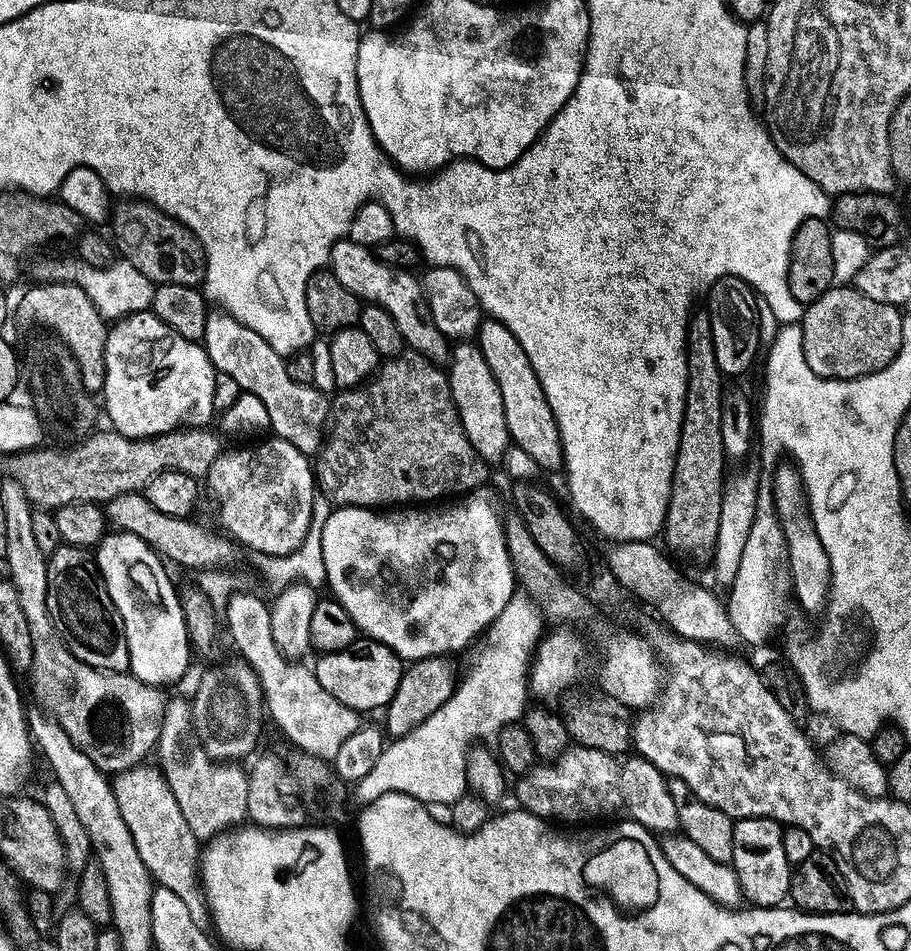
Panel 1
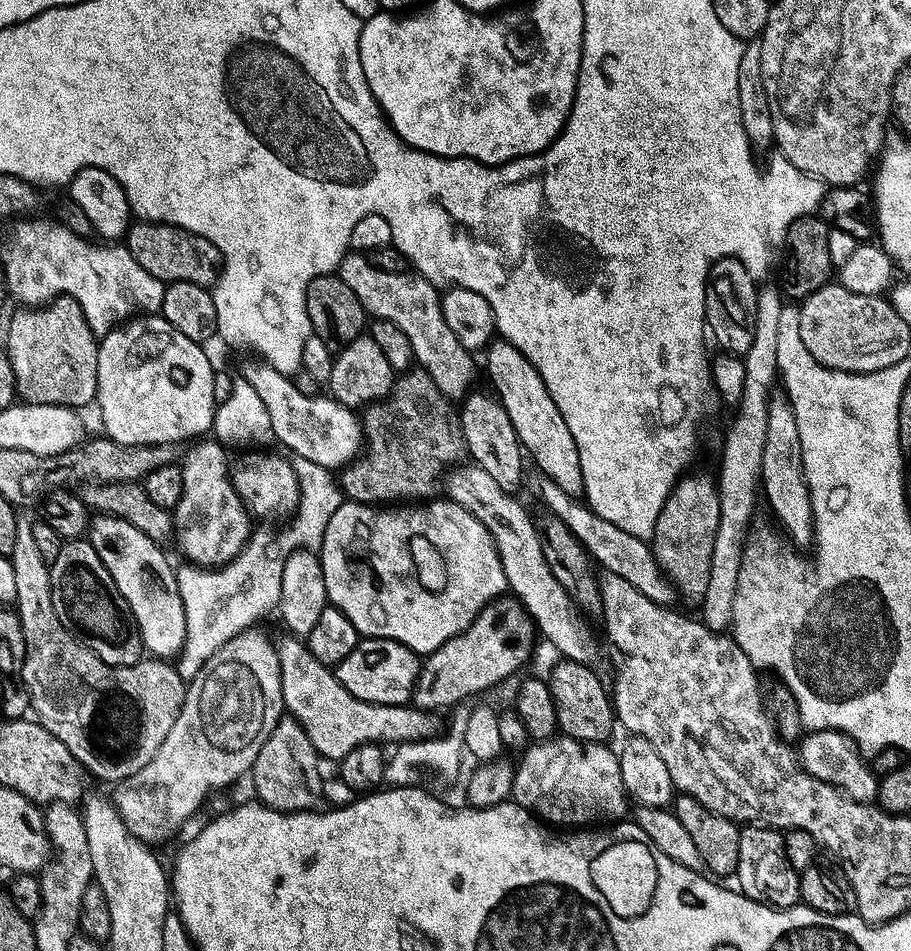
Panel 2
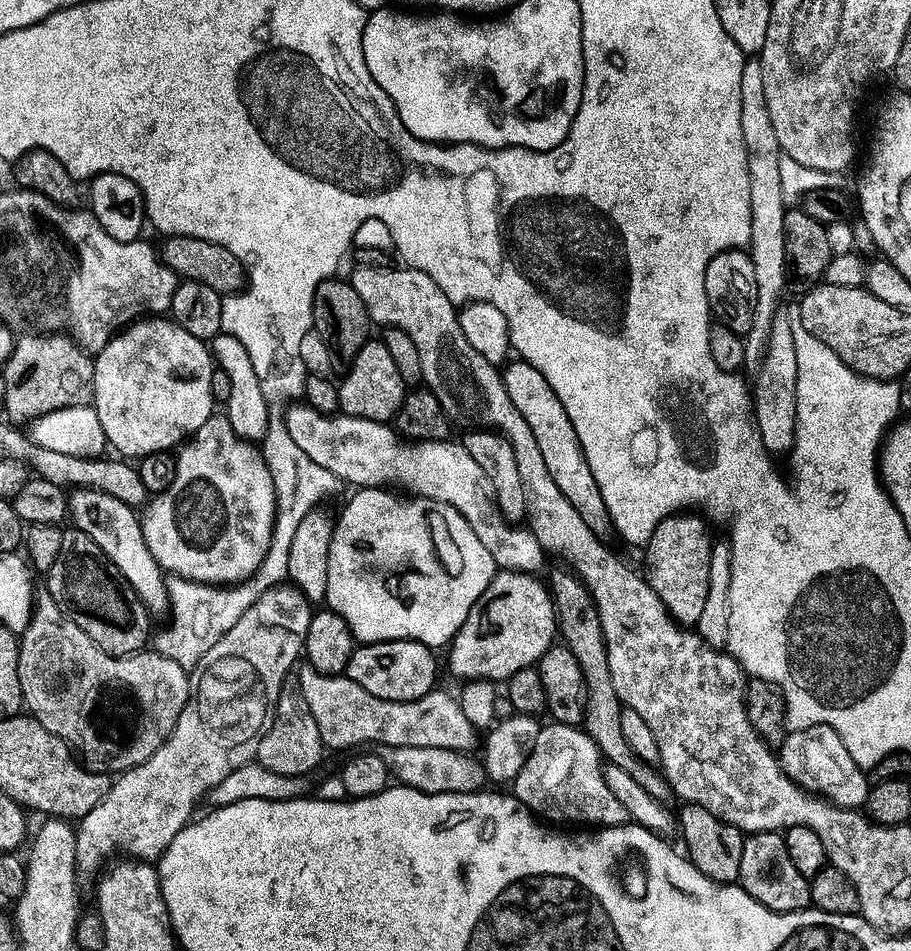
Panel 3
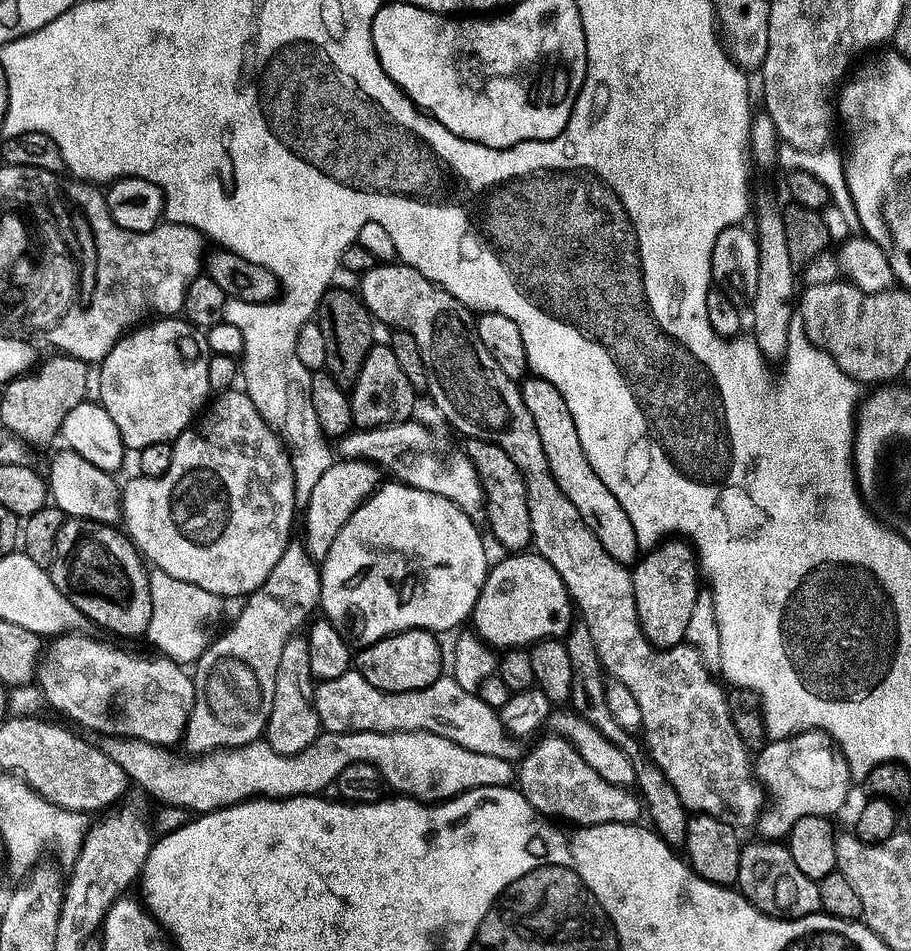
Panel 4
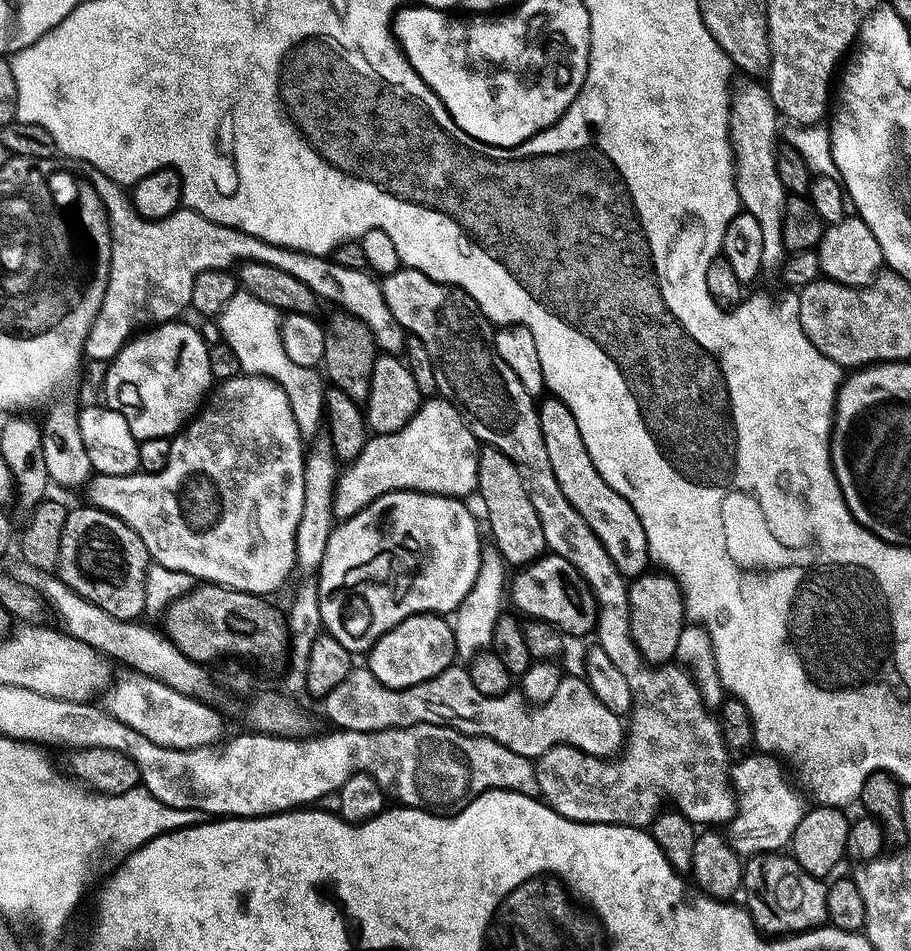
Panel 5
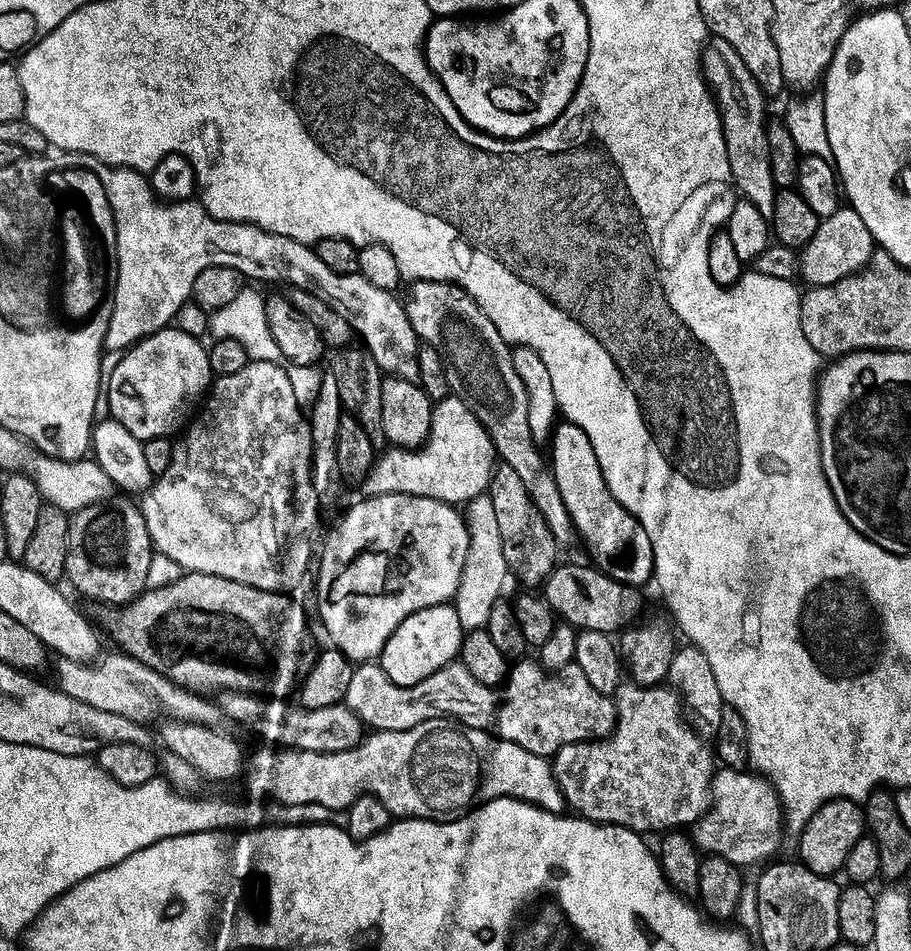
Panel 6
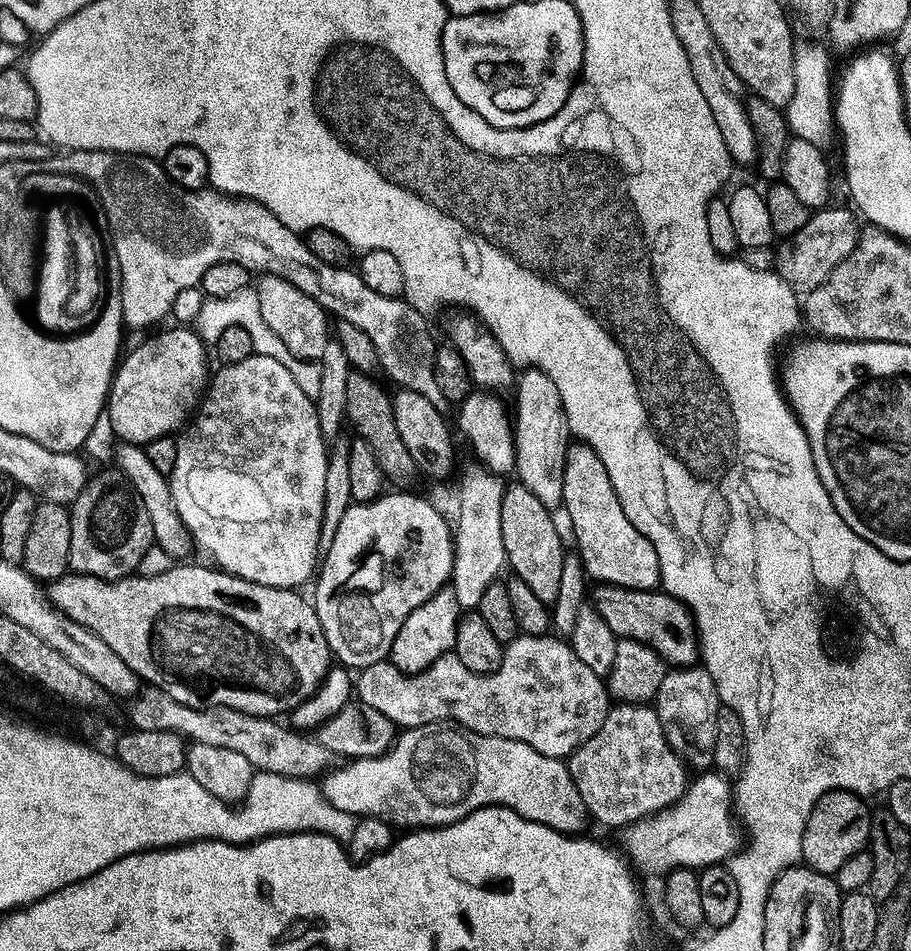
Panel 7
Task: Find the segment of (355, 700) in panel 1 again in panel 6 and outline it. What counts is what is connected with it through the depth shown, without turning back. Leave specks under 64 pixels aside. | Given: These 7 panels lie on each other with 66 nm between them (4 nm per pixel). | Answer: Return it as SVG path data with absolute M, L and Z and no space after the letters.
M451 603L418 610L418 614L406 618L406 622L394 630L390 642L386 642L382 650L379 666L392 684L403 688L418 686L418 682L426 682L426 678L438 674L438 670L461 659L465 635L458 610Z

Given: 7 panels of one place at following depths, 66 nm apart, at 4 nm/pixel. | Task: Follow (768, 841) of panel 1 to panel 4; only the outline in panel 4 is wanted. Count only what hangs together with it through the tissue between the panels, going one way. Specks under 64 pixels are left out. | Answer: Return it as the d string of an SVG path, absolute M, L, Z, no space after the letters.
M780 842L745 843L741 847L742 870L738 891L760 912L776 920L801 920L821 911L820 885L798 870L791 857L791 850Z

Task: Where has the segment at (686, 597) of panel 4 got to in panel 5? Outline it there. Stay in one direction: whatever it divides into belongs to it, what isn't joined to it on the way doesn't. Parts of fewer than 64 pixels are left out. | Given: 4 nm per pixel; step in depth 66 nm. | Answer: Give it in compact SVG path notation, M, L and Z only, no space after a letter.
M645 574L631 581L628 597L632 603L632 640L640 655L653 666L676 660L678 642L686 627L684 593L677 580L667 574Z

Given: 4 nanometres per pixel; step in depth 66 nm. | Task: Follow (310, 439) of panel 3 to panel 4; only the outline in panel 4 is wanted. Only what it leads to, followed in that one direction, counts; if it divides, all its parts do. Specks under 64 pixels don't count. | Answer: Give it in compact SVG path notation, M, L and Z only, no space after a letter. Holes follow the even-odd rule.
M417 422L394 424L390 428L356 430L339 441L339 455L344 460L363 460L379 466L385 473L393 472L401 484L409 484L430 494L438 494L454 502L476 525L485 523L488 514L486 493L480 481L478 470L467 455L439 456L432 449L432 436ZM381 464L381 465L380 465ZM384 468L385 469L384 469Z

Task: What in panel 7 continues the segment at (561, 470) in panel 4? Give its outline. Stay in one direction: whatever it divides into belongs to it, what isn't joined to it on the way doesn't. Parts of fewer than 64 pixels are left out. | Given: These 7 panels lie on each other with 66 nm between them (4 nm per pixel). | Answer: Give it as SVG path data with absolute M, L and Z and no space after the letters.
M576 442L569 447L564 467L564 504L572 519L572 532L576 535L581 562L587 575L593 581L597 580L597 585L650 592L661 587L658 550L654 550L650 538L626 518L614 482L610 482L602 458L598 458L589 444Z

